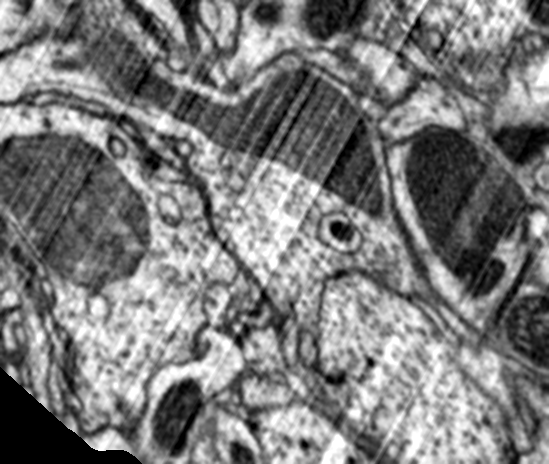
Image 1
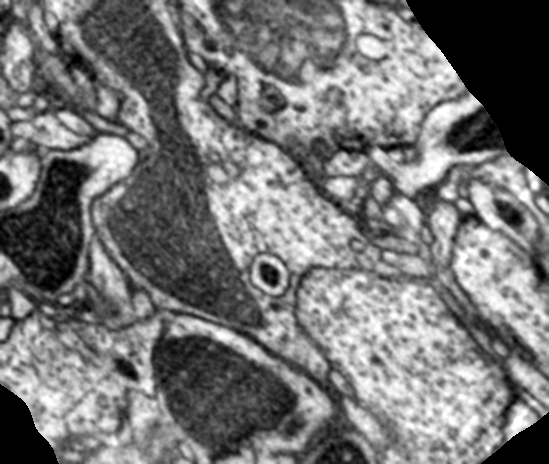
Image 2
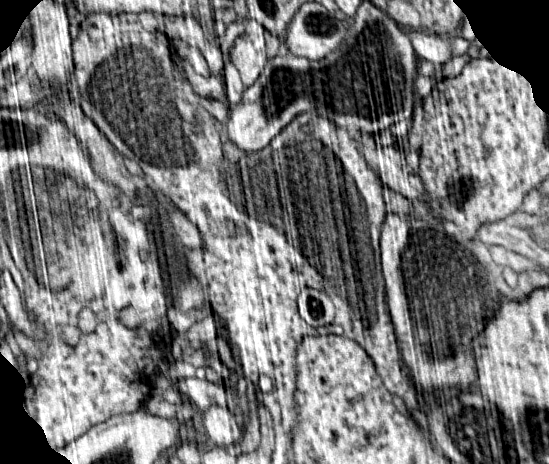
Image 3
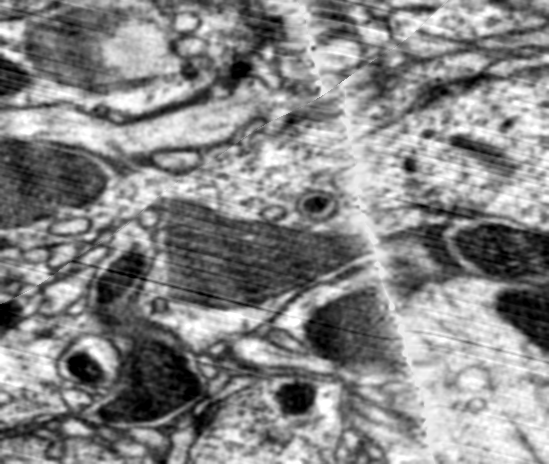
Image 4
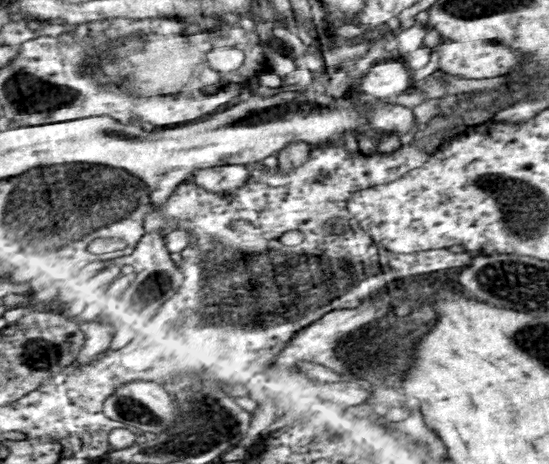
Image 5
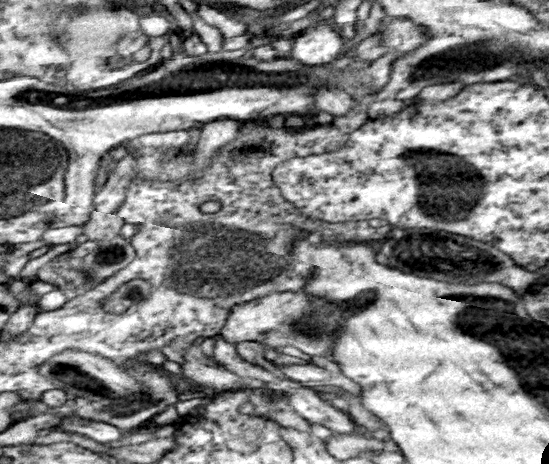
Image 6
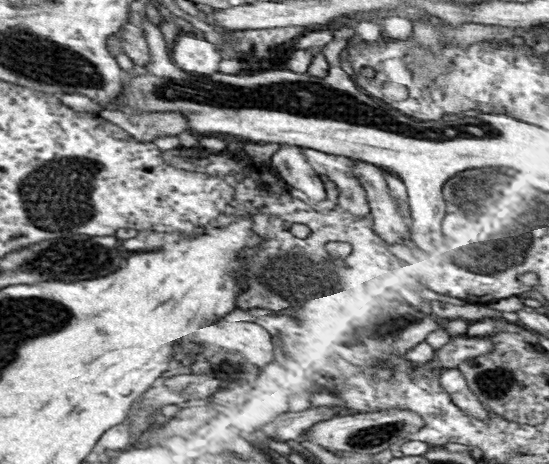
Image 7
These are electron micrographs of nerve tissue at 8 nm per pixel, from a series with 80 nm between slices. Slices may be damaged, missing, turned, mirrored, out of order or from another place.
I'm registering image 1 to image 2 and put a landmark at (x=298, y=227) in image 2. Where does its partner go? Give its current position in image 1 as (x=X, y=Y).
(x=287, y=255)

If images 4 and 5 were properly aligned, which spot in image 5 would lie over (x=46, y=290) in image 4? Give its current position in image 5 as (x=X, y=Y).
(x=85, y=330)

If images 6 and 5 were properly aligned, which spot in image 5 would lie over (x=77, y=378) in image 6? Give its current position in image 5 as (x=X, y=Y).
(x=148, y=415)

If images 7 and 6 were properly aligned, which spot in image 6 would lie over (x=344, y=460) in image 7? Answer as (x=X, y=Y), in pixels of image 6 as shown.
(x=124, y=413)

